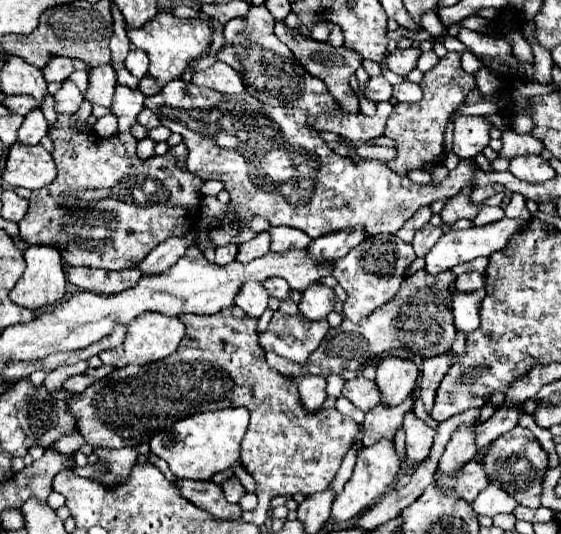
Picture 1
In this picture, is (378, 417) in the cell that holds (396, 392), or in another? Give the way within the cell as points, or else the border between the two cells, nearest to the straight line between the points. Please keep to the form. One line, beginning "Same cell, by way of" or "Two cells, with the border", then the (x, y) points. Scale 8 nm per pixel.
Two cells, with the border (382, 402), (386, 405), (399, 405), (400, 403), (402, 403), (402, 401), (405, 401), (409, 396), (412, 396)

